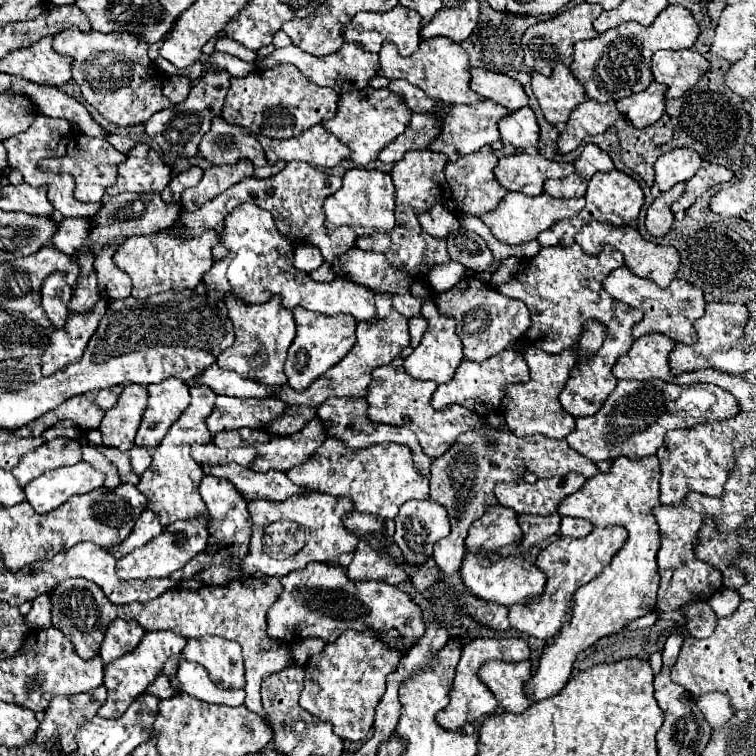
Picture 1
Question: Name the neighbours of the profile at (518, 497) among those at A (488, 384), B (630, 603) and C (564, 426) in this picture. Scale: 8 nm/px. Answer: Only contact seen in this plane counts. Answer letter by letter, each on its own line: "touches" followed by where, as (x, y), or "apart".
A: apart
B: touches (569, 495)
C: apart

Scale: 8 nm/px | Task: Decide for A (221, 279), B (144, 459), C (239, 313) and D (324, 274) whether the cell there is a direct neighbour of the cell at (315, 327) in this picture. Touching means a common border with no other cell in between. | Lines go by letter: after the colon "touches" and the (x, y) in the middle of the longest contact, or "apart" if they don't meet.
A: touches (326, 313)
B: apart
C: touches (290, 345)
D: apart

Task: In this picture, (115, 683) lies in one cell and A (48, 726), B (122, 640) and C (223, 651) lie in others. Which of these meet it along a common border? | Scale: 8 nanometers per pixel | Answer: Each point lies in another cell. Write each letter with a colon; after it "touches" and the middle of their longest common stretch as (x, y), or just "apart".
A: touches (106, 698)
B: touches (129, 652)
C: touches (183, 648)

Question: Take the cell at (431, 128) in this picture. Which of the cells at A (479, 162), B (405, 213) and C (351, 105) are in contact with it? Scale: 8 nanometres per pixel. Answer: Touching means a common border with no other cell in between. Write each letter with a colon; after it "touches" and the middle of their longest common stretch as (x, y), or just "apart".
A: apart
B: touches (408, 151)
C: touches (396, 137)

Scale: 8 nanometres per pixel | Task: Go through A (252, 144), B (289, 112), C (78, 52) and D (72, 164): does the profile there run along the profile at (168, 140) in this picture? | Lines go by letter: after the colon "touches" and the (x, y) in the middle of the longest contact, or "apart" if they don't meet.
A: touches (207, 133)
B: touches (225, 96)
C: touches (158, 111)
D: apart

